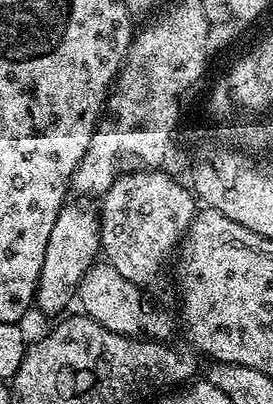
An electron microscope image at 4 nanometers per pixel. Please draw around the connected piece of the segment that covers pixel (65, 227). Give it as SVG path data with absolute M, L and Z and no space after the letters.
M72 203L62 205L55 219L55 227L51 227L51 235L47 239L47 251L43 255L43 271L39 271L36 308L38 310L41 308L45 313L64 314L69 300L72 302L77 296L82 275L98 260L100 253L101 219L98 210Z

